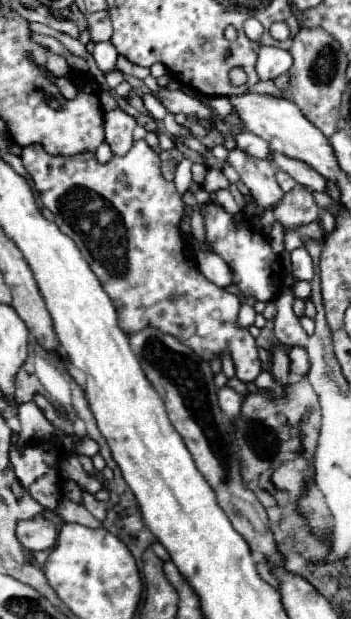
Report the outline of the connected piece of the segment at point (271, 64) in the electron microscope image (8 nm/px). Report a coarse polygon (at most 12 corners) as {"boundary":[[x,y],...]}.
{"boundary":[[262,47],[256,71],[262,81],[276,79],[292,67],[292,55]]}

